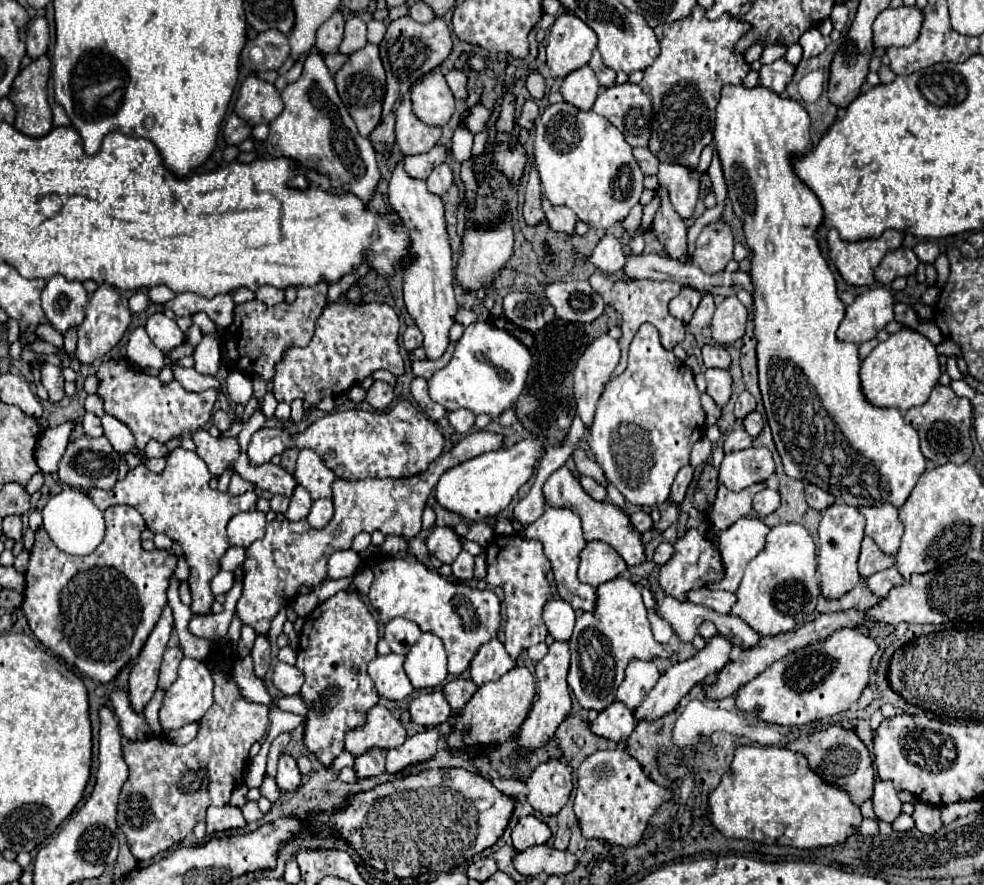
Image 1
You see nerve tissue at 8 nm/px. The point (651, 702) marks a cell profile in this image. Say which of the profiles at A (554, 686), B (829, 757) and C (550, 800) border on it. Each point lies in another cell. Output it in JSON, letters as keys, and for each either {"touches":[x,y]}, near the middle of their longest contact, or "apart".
{"A":"apart","B":"apart","C":"apart"}

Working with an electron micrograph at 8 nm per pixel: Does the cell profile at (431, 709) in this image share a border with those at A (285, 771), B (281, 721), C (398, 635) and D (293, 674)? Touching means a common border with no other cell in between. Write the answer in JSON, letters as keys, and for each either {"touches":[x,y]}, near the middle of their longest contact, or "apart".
{"A":"apart","B":"apart","C":"apart","D":"apart"}

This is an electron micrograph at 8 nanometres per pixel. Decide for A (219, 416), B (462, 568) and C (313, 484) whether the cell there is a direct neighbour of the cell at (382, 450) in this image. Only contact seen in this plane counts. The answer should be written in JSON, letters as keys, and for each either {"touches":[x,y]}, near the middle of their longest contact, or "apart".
{"A":"apart","B":"apart","C":{"touches":[321,460]}}

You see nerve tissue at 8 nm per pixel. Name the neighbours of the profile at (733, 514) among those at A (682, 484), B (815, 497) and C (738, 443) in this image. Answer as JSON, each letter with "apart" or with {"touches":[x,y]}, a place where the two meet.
{"A":"apart","B":"apart","C":"apart"}

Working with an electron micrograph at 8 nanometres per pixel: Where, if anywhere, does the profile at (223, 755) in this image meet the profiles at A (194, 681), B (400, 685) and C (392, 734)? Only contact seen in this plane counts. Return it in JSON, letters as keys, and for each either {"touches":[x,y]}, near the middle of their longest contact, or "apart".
{"A":{"touches":[212,690]},"B":"apart","C":"apart"}

